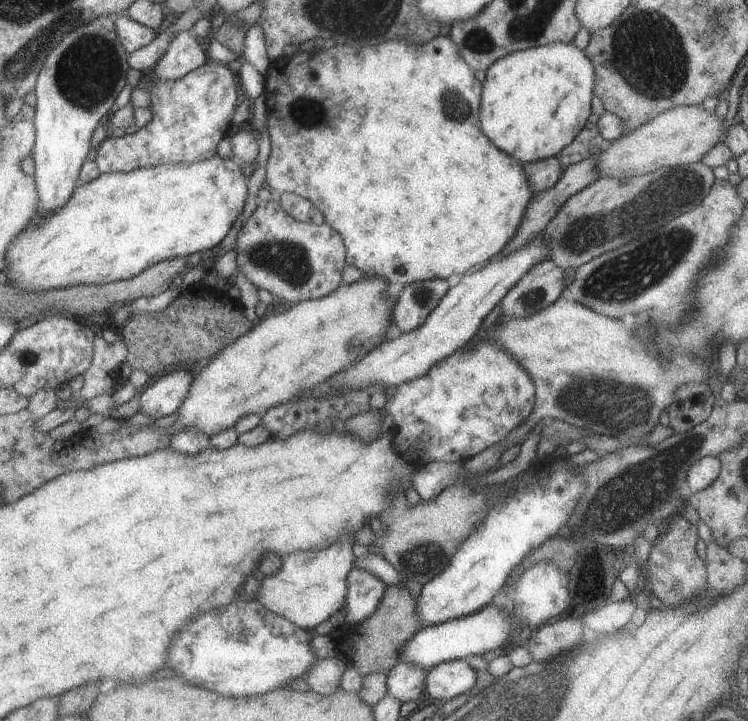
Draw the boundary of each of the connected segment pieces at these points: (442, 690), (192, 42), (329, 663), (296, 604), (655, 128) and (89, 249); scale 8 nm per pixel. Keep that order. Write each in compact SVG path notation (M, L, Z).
M465 659L443 662L427 670L425 692L437 702L448 702L469 693L476 680L476 671Z
M194 30L181 31L171 40L169 50L165 52L165 56L154 68L155 80L150 80L148 85L150 86L153 82L159 82L159 80L179 80L179 78L187 76L189 72L207 62L210 62L210 60L206 54L206 42L201 40Z
M338 657L319 659L307 670L303 679L314 692L333 695L340 688L339 676L346 668L346 662Z
M349 533L328 547L317 551L299 551L282 558L283 567L274 576L265 577L257 591L257 600L268 610L293 622L296 626L314 630L329 620L346 599L346 578L354 566L352 545L354 536Z
M682 105L668 109L636 130L623 134L615 141L604 143L602 152L598 155L596 170L599 177L623 179L651 173L660 167L689 165L698 162L713 146L716 146L716 143L725 142L728 130L723 127L723 121L714 112L706 112L700 105Z
M215 156L199 163L175 163L168 165L150 165L136 169L135 171L116 171L115 173L103 173L100 178L89 182L87 185L79 185L70 202L59 211L52 213L49 217L37 214L30 226L11 244L3 274L8 277L11 286L20 285L21 288L31 291L53 291L67 289L78 285L105 285L115 283L124 279L131 279L151 269L153 266L173 258L188 257L190 254L202 252L206 255L223 242L223 238L229 234L237 218L243 214L245 204L249 196L249 182L243 164L234 157L221 158Z

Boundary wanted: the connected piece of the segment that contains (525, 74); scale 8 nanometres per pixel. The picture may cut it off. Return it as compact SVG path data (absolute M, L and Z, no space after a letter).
M553 42L507 54L495 60L485 73L480 128L492 146L522 164L556 158L591 114L594 67L572 43Z

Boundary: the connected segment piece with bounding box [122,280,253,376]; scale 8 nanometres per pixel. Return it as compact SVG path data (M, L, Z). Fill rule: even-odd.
M202 280L199 283L192 284L187 287L188 290L191 290L191 294L185 293L185 296L183 296L182 290L179 296L163 311L143 311L131 314L124 324L122 341L128 344L129 355L127 363L133 369L142 369L147 376L155 376L155 366L167 368L167 366L175 364L179 369L188 369L191 372L196 372L200 367L217 357L223 348L253 330L253 322L245 316L243 304L241 304L239 299L229 298L225 291L219 292L214 287L202 290L202 286ZM203 310L205 310L205 314L211 320L195 320L195 318L201 316Z

